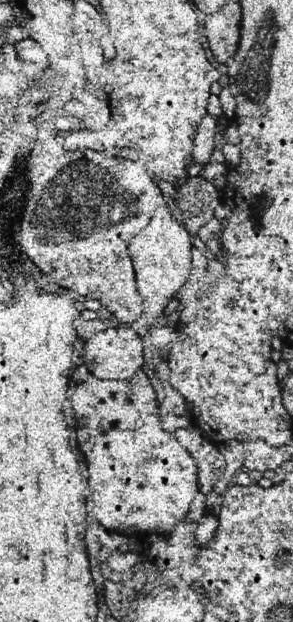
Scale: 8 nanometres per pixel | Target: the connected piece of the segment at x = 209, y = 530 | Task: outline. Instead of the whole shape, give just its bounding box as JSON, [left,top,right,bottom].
[194,512,218,546]

